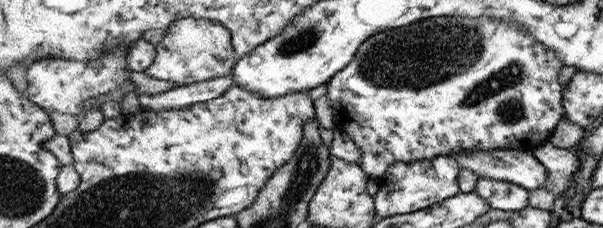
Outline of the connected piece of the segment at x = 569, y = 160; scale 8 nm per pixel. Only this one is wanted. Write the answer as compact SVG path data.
M550 143L537 148L533 153L549 173L544 187L552 190L556 197L564 197L572 189L574 173L581 168L578 158L569 149L554 147Z

